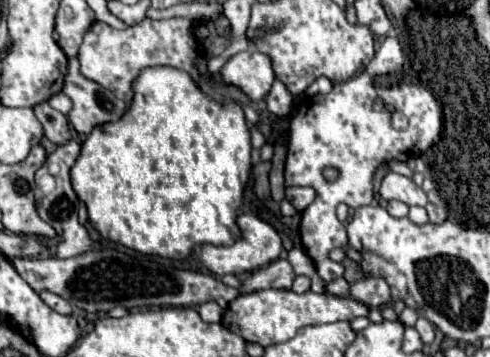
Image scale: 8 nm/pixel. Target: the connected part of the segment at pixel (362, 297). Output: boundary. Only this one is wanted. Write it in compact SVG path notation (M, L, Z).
M369 276L361 282L351 284L351 296L369 308L385 308L391 304L391 288L381 276Z

